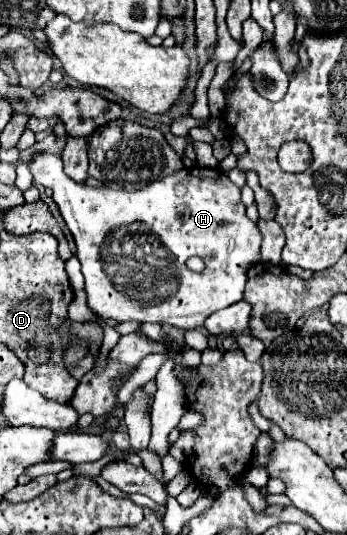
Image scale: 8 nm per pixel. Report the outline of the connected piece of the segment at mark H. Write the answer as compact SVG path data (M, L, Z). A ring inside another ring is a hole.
M38 152L30 162L30 172L34 182L48 186L54 194L54 202L74 236L76 258L82 264L82 274L86 278L88 306L100 318L114 318L118 322L158 322L170 324L180 330L194 330L204 324L204 320L238 300L242 300L244 284L248 280L248 270L252 264L262 260L262 234L256 222L246 216L246 206L240 198L240 188L230 182L230 178L218 168L180 168L162 180L150 182L140 190L112 190L112 188L90 188L86 184L72 182L62 172L62 158L50 152ZM116 256L166 256L164 262L146 264L130 262L122 264ZM200 256L206 264L202 274L192 272L186 260Z

